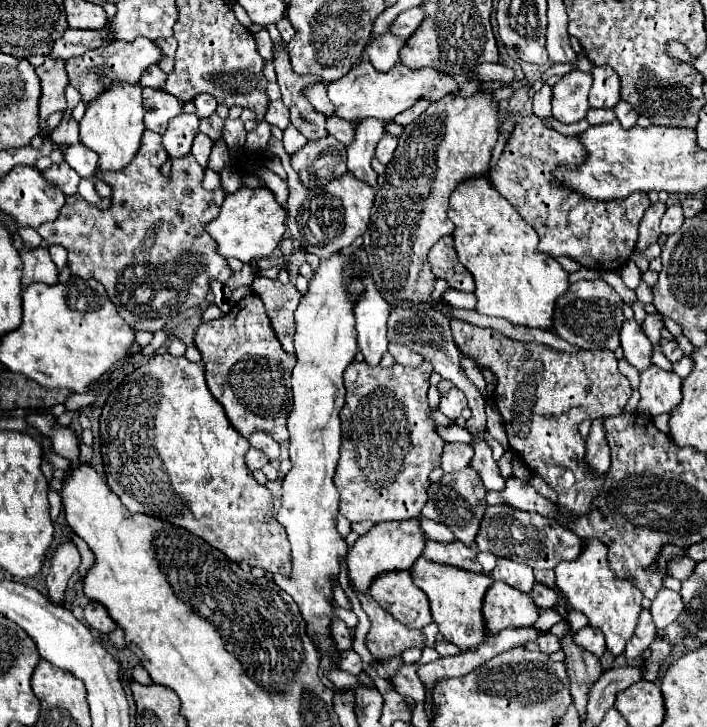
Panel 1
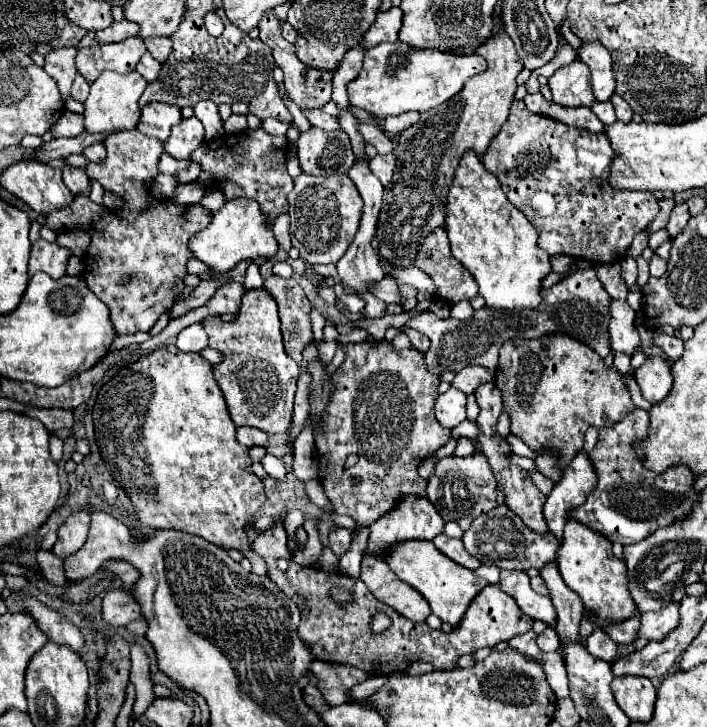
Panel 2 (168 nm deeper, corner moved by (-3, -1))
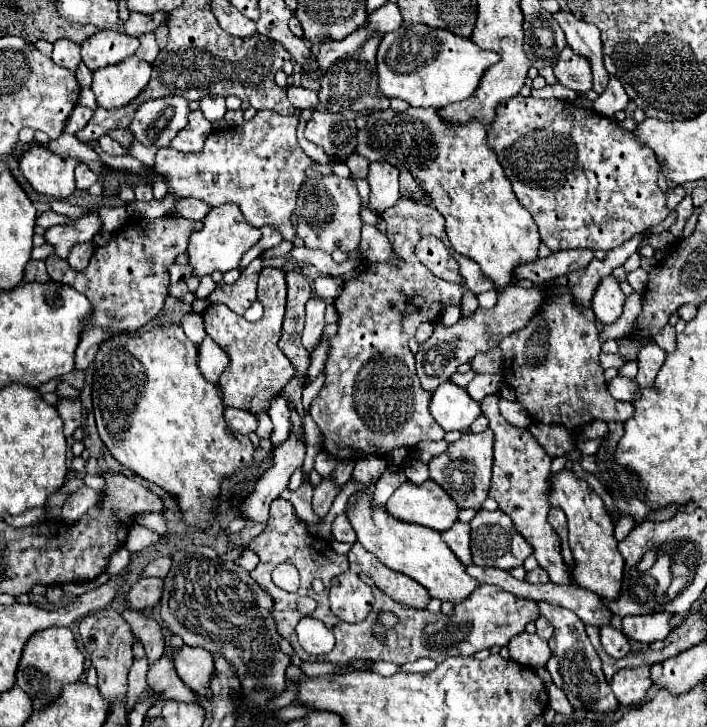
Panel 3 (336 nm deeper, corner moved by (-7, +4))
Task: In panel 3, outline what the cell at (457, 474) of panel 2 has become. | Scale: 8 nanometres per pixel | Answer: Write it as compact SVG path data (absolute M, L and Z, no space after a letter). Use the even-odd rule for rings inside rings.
M490 429L482 433L462 433L462 437L448 445L448 449L434 457L430 467L430 479L436 481L458 505L460 509L480 509L482 501L488 497L490 477L492 477L492 449L494 433Z

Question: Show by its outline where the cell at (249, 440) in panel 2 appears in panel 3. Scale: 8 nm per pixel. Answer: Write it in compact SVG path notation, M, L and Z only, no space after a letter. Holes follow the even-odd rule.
M224 407L224 419L228 423L228 427L234 433L242 433L242 435L250 435L252 431L256 431L256 421L254 415L236 407Z

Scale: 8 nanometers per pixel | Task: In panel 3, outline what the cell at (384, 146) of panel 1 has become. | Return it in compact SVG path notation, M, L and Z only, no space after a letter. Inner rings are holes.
M374 161L370 163L370 171L366 179L372 189L368 203L370 209L382 213L396 205L396 201L400 199L400 189L398 189L398 169L394 165Z

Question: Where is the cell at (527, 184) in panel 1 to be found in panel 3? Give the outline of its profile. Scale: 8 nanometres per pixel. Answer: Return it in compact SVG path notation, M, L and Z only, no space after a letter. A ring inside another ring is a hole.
M522 95L502 101L496 107L496 119L488 127L488 145L496 151L518 201L532 213L540 229L540 239L552 251L578 247L610 251L636 233L662 223L670 213L664 191L658 187L658 163L654 151L610 117L574 101Z

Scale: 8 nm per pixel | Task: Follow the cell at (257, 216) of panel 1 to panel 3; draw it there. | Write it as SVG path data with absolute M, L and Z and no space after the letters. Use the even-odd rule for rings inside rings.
M224 205L218 209L212 209L206 217L204 217L204 227L200 231L196 231L190 237L188 243L188 265L194 271L194 277L204 277L204 275L212 275L212 271L220 271L226 273L230 269L236 269L242 255L260 241L260 231L246 225L242 213L238 213L236 205Z

